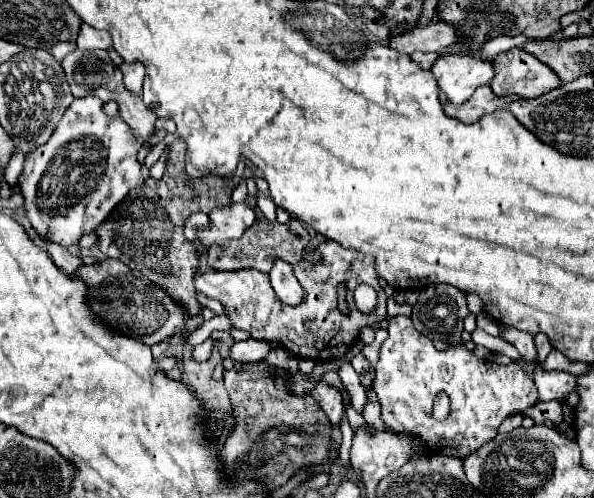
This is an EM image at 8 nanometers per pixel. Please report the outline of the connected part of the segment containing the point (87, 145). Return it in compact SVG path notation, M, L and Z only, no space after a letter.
M85 96L85 98L77 98L77 100L73 100L73 104L67 108L65 116L59 120L59 124L57 124L53 136L49 138L49 142L43 144L43 146L39 146L39 148L35 148L35 150L27 156L23 174L19 176L19 188L21 188L21 194L23 194L23 198L25 198L23 208L25 208L25 212L27 212L27 218L29 218L31 224L33 224L33 228L35 228L45 240L59 242L61 246L75 246L83 234L93 232L95 226L99 226L101 222L107 220L107 216L111 214L111 210L113 210L113 208L115 208L115 206L129 194L129 190L143 186L141 162L137 160L137 152L141 150L141 146L143 146L143 138L135 138L135 134L131 134L131 128L129 128L119 116L107 116L107 114L103 112L103 102L101 102L101 100L97 100L95 96Z

